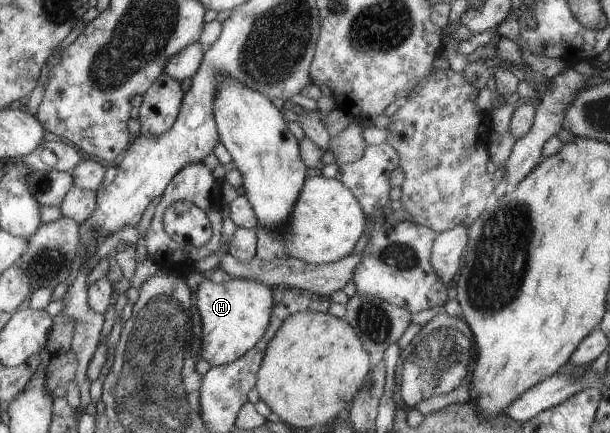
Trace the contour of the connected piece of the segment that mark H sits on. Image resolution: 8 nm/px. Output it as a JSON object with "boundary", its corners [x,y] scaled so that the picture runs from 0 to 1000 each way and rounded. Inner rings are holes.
{"boundary":[[[379,640],[372,651],[352,656],[338,642],[326,656],[320,702],[330,730],[331,827],[354,845],[385,834],[431,778],[443,744],[449,681],[444,663],[421,649]]]}

